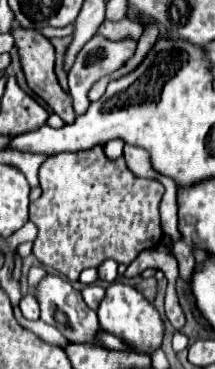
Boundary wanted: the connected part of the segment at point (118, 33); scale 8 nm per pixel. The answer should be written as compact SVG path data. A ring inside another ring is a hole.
M127 18L118 22L103 21L98 31L100 31L102 35L106 35L108 39L112 39L112 41L118 41L118 39L124 39L124 37L138 39L138 37L142 35L142 27L130 23L130 20Z

